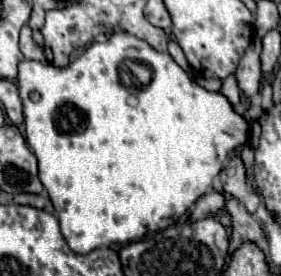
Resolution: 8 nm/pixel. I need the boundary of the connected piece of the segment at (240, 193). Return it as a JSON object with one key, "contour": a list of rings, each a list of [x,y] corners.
{"contour":[[[232,155],[224,169],[220,171],[220,181],[222,181],[222,187],[226,193],[230,193],[232,197],[236,197],[238,201],[244,203],[244,207],[248,209],[248,213],[256,213],[258,205],[262,203],[260,195],[254,195],[248,191],[246,187],[246,171],[244,171],[244,163],[238,155]]]}

